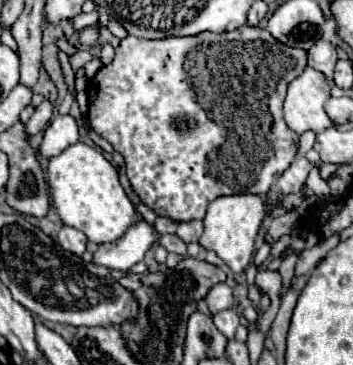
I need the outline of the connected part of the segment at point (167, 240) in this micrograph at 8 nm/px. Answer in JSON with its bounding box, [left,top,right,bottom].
[159,235,185,255]

